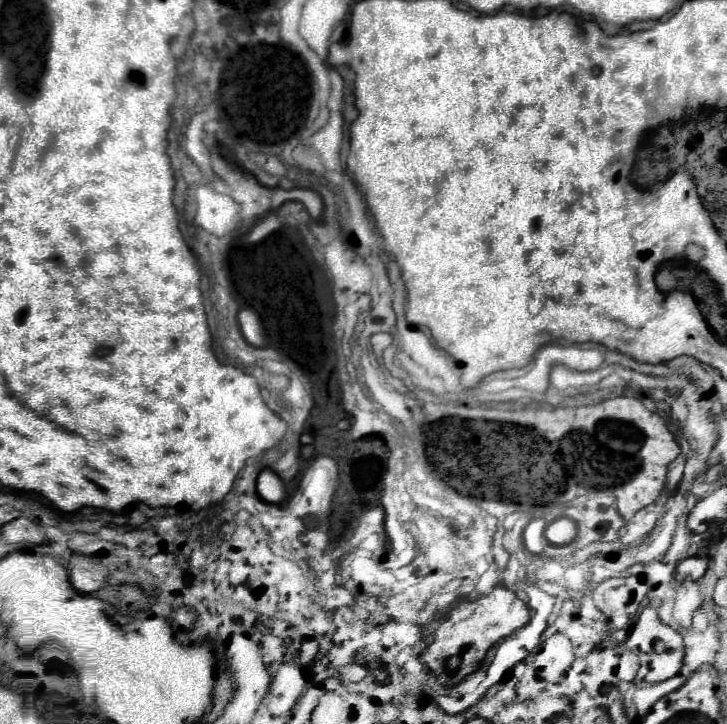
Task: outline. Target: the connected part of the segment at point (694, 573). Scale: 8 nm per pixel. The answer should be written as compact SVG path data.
M689 557L685 561L681 561L677 565L677 579L685 579L685 577L691 577L693 581L697 581L699 577L703 577L705 573L705 567L707 567L707 559L701 559L701 557Z

